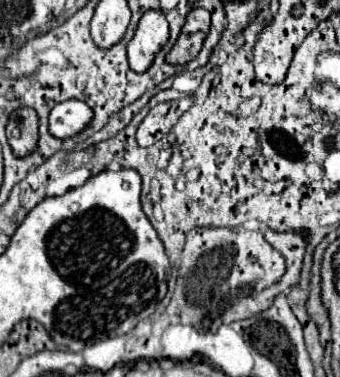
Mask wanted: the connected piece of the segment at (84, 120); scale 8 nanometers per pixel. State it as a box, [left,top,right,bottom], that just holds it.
[49,99,93,139]

